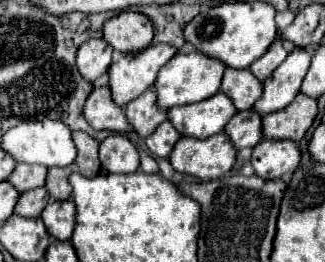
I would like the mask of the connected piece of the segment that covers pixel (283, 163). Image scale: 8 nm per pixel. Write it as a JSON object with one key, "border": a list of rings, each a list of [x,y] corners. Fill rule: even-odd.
{"border":[[[261,140],[253,148],[251,164],[259,178],[277,180],[299,166],[301,152],[293,140]]]}

